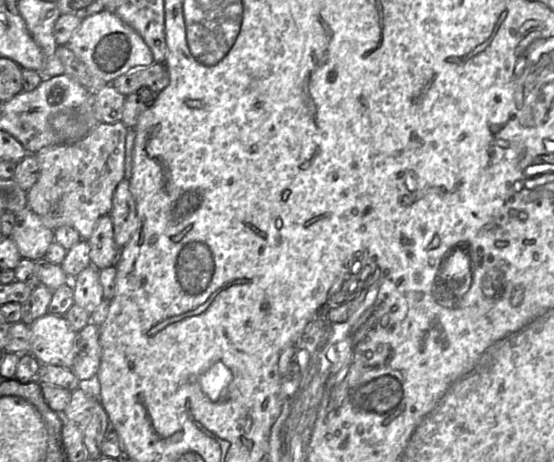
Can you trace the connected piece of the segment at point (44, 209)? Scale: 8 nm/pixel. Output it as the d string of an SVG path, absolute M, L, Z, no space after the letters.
M122 121L113 124L100 122L78 141L40 149L34 154L40 166L40 175L37 182L27 191L28 207L48 228L54 230L64 225L71 226L78 231L82 239L89 239L98 219L110 214L114 191L125 178L126 134L127 127Z

